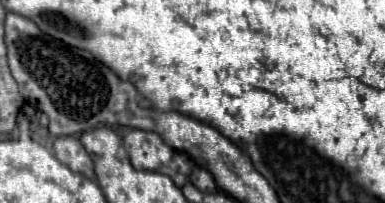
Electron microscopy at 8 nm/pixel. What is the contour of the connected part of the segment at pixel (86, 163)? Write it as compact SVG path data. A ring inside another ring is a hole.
M57 137L53 141L53 151L55 151L55 157L69 169L73 169L89 179L95 179L91 157L77 137Z

